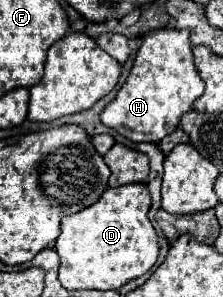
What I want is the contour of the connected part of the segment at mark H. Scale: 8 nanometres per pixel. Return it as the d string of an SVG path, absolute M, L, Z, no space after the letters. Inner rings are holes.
M155 29L145 35L131 73L125 85L117 91L115 99L101 111L101 123L125 135L131 141L159 143L165 135L179 127L183 113L205 91L191 55L189 31L183 29Z

